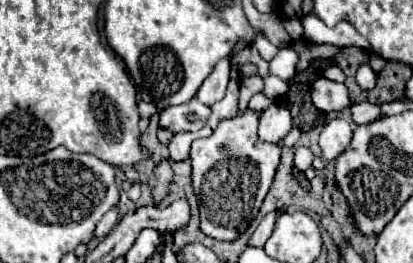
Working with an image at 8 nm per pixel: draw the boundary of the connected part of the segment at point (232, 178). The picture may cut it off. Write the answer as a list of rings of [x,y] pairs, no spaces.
[[[249,108],[241,116],[221,120],[211,138],[193,142],[193,188],[201,208],[201,230],[207,236],[235,240],[249,226],[271,188],[279,156],[281,146],[259,140],[257,114]]]

